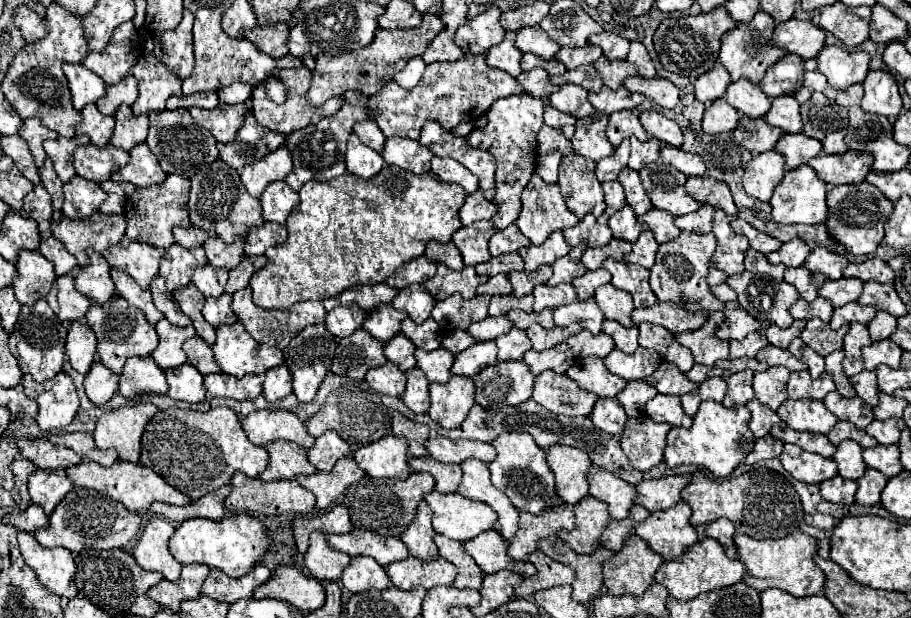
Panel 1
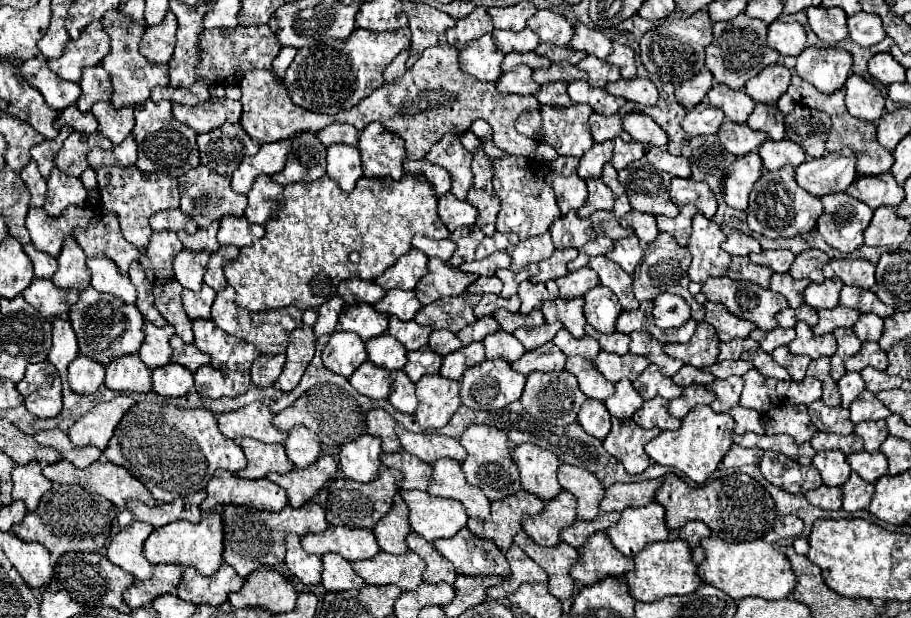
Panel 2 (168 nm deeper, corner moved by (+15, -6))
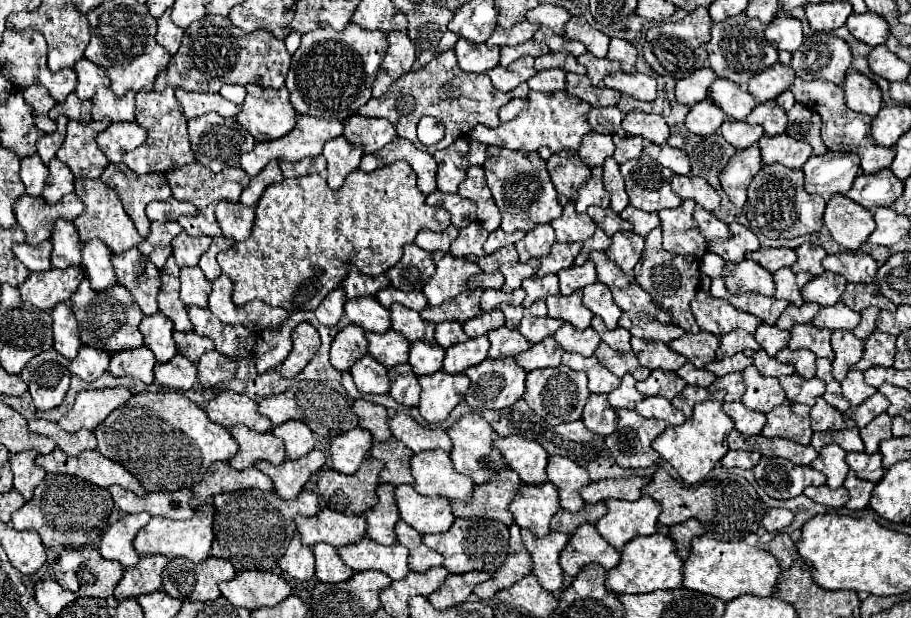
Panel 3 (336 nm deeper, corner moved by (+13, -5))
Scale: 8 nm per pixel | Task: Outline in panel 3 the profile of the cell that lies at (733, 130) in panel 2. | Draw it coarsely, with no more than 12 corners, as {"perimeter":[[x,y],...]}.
{"perimeter":[[727,118],[721,134],[737,150],[753,146],[763,126]]}

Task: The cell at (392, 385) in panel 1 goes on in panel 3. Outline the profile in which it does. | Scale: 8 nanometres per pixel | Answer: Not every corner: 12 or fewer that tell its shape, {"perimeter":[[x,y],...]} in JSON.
{"perimeter":[[369,354],[349,372],[367,394],[389,392],[387,368]]}

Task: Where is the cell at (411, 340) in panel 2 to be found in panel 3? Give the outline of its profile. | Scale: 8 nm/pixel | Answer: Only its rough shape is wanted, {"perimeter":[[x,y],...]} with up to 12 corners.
{"perimeter":[[401,304],[391,308],[391,328],[411,344],[433,342],[433,322]]}

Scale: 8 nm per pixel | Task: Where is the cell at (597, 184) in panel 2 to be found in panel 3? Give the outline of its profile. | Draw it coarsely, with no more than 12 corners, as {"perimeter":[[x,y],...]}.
{"perimeter":[[601,168],[579,188],[575,208],[587,212],[589,206],[609,206]]}

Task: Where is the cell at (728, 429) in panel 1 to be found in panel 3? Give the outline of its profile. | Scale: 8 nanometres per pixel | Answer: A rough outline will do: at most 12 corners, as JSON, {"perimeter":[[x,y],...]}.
{"perimeter":[[701,402],[653,440],[687,484],[727,454],[723,402]]}

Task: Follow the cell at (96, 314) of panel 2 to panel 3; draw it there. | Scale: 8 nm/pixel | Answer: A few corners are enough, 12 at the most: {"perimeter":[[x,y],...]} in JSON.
{"perimeter":[[123,286],[71,296],[83,346],[139,348],[143,312]]}

